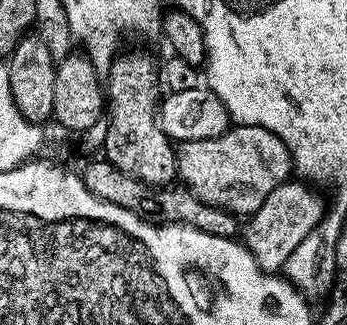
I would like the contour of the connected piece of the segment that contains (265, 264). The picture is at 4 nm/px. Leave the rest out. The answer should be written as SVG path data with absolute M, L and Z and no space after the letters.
M290 178L265 200L264 204L246 217L241 228L241 242L253 254L253 258L261 270L278 273L285 262L289 262L289 254L297 250L297 246L323 221L325 200L322 200L310 183L299 178Z

